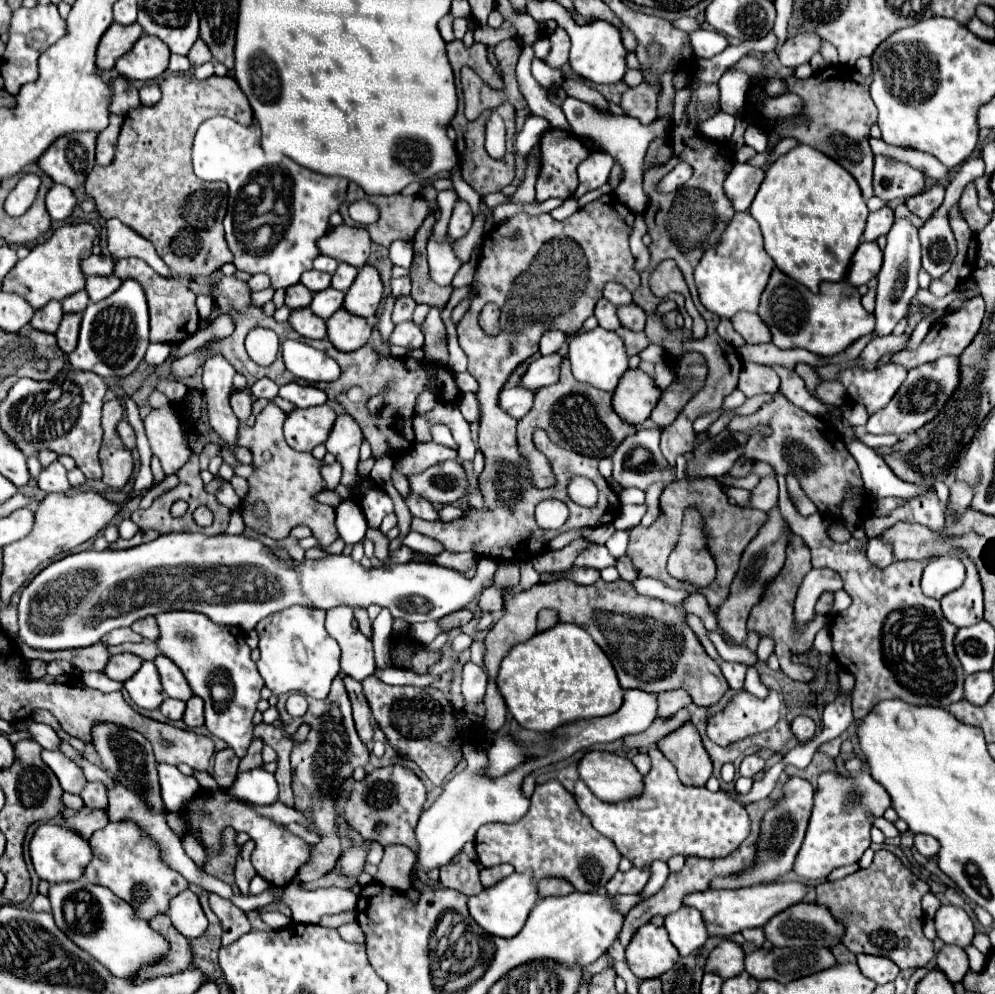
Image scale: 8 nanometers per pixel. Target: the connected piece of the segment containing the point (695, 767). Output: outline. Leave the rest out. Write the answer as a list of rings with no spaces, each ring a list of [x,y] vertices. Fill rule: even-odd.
[[[692,722],[660,740],[658,748],[676,766],[678,778],[686,786],[704,786],[712,776],[712,760]]]

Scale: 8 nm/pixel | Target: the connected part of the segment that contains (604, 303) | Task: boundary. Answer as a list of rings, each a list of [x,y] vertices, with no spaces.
[[[600,298],[594,310],[594,316],[598,320],[598,326],[602,326],[604,330],[616,330],[620,326],[618,316],[616,316],[616,306],[610,304],[606,298]]]

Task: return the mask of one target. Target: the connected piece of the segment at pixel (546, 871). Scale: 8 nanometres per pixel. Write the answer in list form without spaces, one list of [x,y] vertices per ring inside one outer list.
[[[548,780],[536,784],[530,800],[530,810],[518,822],[492,822],[478,830],[476,852],[482,866],[510,862],[516,872],[526,872],[530,868],[536,882],[542,878],[562,878],[578,892],[592,892],[598,886],[606,886],[606,882],[616,874],[622,856],[612,840],[592,828],[590,820],[580,812],[574,796],[558,780]]]

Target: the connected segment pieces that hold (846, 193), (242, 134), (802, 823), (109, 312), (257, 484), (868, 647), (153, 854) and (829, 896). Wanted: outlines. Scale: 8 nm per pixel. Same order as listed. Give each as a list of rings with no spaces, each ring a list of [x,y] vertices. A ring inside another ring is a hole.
[[[796,146],[766,170],[766,178],[760,184],[760,190],[750,206],[750,216],[760,224],[766,252],[772,256],[774,264],[800,284],[808,286],[812,292],[818,292],[822,280],[840,282],[846,276],[850,258],[858,244],[862,242],[862,232],[868,218],[868,206],[862,198],[860,186],[848,170],[836,164],[832,158],[816,152],[810,146]]]
[[[214,116],[200,124],[194,138],[192,162],[194,162],[194,174],[200,180],[222,180],[230,188],[224,230],[228,248],[234,254],[234,266],[250,274],[254,272],[270,274],[270,284],[274,290],[288,288],[300,282],[300,276],[312,268],[312,260],[320,254],[316,240],[328,232],[330,214],[334,214],[346,200],[348,180],[328,178],[324,174],[316,174],[312,170],[298,166],[288,156],[264,152],[260,146],[258,126],[254,124],[242,126],[226,116]]]
[[[790,778],[788,784],[782,788],[782,798],[780,798],[780,806],[772,808],[770,812],[766,812],[764,820],[762,820],[762,836],[760,836],[760,860],[756,860],[756,868],[752,868],[752,872],[740,874],[740,876],[732,876],[732,878],[716,878],[712,882],[712,888],[742,888],[742,886],[754,886],[754,884],[762,884],[762,882],[772,882],[778,876],[784,876],[786,872],[792,870],[796,852],[802,846],[806,828],[808,828],[808,820],[810,820],[810,810],[812,810],[812,796],[814,796],[814,788],[810,782],[802,780],[802,778]]]
[[[126,280],[122,286],[96,304],[90,304],[82,316],[78,346],[68,360],[76,370],[90,370],[104,378],[128,376],[144,358],[148,346],[148,304],[142,286],[136,280]]]
[[[232,392],[230,404],[238,420],[244,422],[244,428],[240,428],[240,446],[246,446],[252,450],[254,466],[256,466],[256,472],[248,478],[250,494],[244,498],[244,504],[252,504],[252,500],[264,500],[268,506],[268,520],[264,520],[264,524],[260,524],[260,520],[256,520],[254,516],[244,516],[246,526],[274,540],[282,540],[290,534],[294,526],[304,524],[312,530],[320,548],[330,546],[334,540],[338,540],[338,530],[334,524],[334,508],[328,504],[320,504],[312,498],[314,492],[320,492],[324,488],[324,480],[320,476],[322,462],[318,462],[310,452],[296,452],[286,444],[282,434],[282,424],[286,414],[276,404],[268,404],[258,414],[254,426],[246,426],[246,420],[252,408],[250,394]]]
[[[776,475],[776,479],[779,486],[778,506],[782,510],[782,516],[790,522],[788,526],[792,528],[792,532],[796,532],[812,550],[812,566],[836,570],[844,580],[844,590],[852,596],[852,606],[834,618],[830,636],[834,644],[834,658],[844,670],[848,670],[856,678],[856,688],[852,692],[854,718],[856,720],[864,718],[882,698],[902,698],[908,704],[942,706],[942,708],[948,708],[950,704],[958,702],[962,698],[964,670],[960,668],[952,644],[956,626],[942,616],[938,600],[932,600],[922,594],[920,578],[924,564],[912,560],[892,562],[888,568],[876,568],[874,564],[868,564],[864,556],[866,548],[860,542],[852,538],[844,544],[838,544],[828,536],[828,526],[832,524],[830,516],[824,516],[822,512],[814,512],[812,516],[800,516],[792,506],[792,502],[788,500],[785,476]]]
[[[116,822],[116,824],[108,824],[106,828],[98,830],[92,838],[90,838],[90,846],[92,846],[92,862],[86,866],[84,876],[88,878],[88,882],[92,884],[100,884],[110,888],[116,896],[120,896],[122,900],[126,900],[128,904],[132,904],[134,908],[138,908],[140,916],[144,916],[146,920],[150,920],[154,914],[158,912],[166,912],[168,910],[168,902],[182,890],[188,888],[188,882],[184,880],[184,876],[180,876],[178,872],[170,870],[168,866],[164,866],[164,862],[160,862],[160,854],[158,854],[158,844],[152,842],[148,836],[144,836],[140,832],[140,828],[134,822]]]
[[[878,850],[868,868],[816,886],[816,904],[826,906],[830,914],[844,926],[842,944],[854,954],[874,954],[890,958],[900,970],[920,968],[934,956],[932,942],[922,934],[920,900],[930,886],[916,878],[898,856],[890,850]]]

